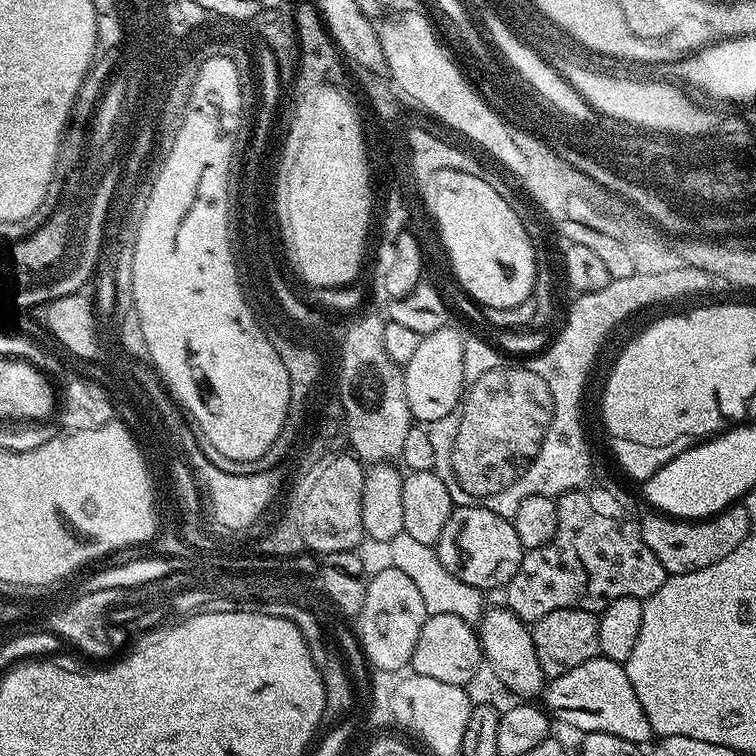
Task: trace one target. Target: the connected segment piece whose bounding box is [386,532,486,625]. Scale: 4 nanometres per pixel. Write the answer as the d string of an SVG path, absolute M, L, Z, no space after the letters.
M400 532L386 545L386 552L392 555L391 567L402 570L402 574L406 574L406 578L410 578L414 586L418 586L422 594L422 602L426 602L426 610L430 616L458 614L458 618L462 618L470 625L475 625L483 617L486 607L485 593L479 588L454 578L454 574L450 574L446 566L442 566L433 545L417 542L415 538L410 538L410 534Z

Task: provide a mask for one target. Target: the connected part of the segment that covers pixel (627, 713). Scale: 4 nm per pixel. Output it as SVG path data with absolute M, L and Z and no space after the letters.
M598 654L566 674L551 677L542 693L542 700L549 713L560 712L561 722L577 728L577 733L615 734L617 738L626 738L626 742L641 746L653 739L650 718L646 718L642 702L638 702L638 694L634 694L634 686L630 686L627 667L608 660L604 655Z

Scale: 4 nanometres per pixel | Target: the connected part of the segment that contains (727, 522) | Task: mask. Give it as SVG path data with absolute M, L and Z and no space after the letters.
M742 506L727 507L708 519L677 519L670 515L651 515L640 520L640 533L646 546L650 546L650 554L654 554L658 562L662 562L665 573L673 576L692 572L696 568L714 566L714 562L722 562L722 558L726 558L726 554L734 554L734 550L738 550L738 546L742 546L744 539L751 533L750 519Z

